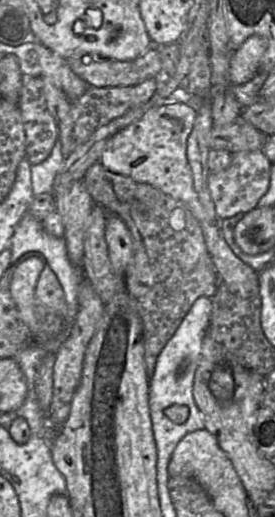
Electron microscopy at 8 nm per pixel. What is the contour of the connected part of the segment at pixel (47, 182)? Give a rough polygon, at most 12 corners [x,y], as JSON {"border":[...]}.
{"border":[[59,140],[49,157],[31,166],[34,196],[52,192],[67,156]]}

